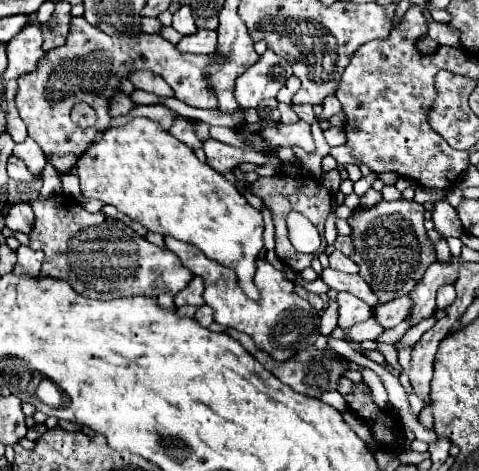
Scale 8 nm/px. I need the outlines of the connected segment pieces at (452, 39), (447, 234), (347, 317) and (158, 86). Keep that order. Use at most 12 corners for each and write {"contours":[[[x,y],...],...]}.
{"contours":[[[429,20],[429,36],[439,44],[459,46],[459,32]],[[447,200],[435,204],[433,222],[443,238],[461,238],[463,226]],[[339,292],[339,328],[371,318],[371,308],[349,292]],[[149,70],[131,72],[129,80],[139,90],[173,96],[171,86]]]}

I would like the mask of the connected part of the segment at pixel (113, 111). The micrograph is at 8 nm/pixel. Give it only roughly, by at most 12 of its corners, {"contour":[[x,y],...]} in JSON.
{"contour":[[129,95],[111,98],[112,117],[127,115],[134,106]]}

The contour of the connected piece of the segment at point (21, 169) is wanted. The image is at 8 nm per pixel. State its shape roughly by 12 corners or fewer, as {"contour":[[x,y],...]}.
{"contour":[[11,156],[7,162],[9,178],[19,182],[33,180],[19,158]]}

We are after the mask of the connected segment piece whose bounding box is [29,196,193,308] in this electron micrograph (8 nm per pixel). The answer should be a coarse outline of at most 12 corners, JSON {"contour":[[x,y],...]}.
{"contour":[[73,198],[31,202],[41,274],[93,300],[157,296],[193,274]]}

